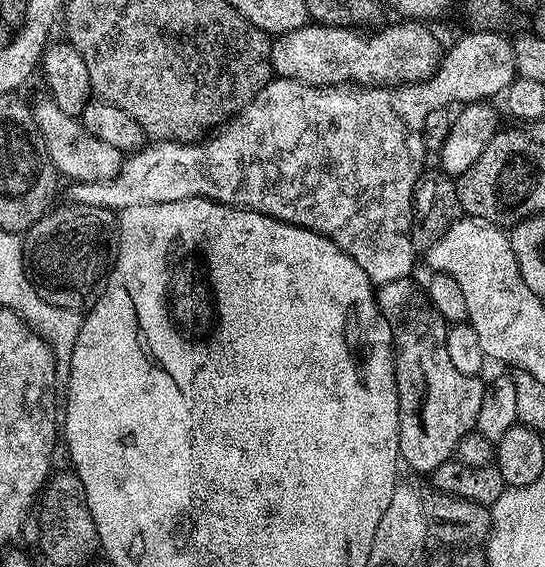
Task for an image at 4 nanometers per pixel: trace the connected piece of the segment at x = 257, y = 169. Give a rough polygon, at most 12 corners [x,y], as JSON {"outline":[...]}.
{"outline":[[468,32],[421,83],[274,77],[216,133],[154,142],[74,203],[214,199],[414,273],[427,113],[518,78]]}

